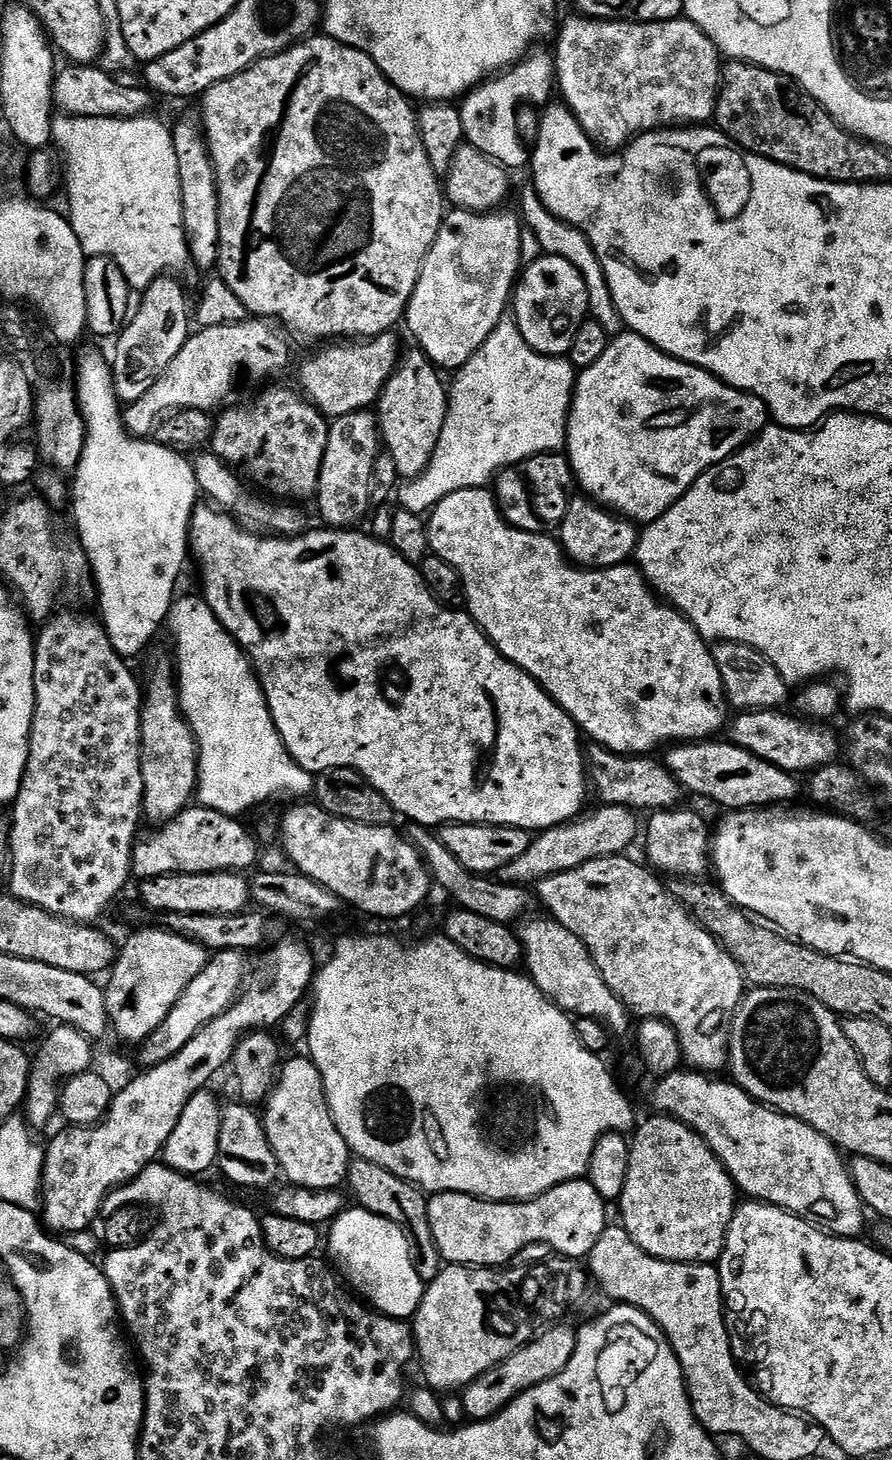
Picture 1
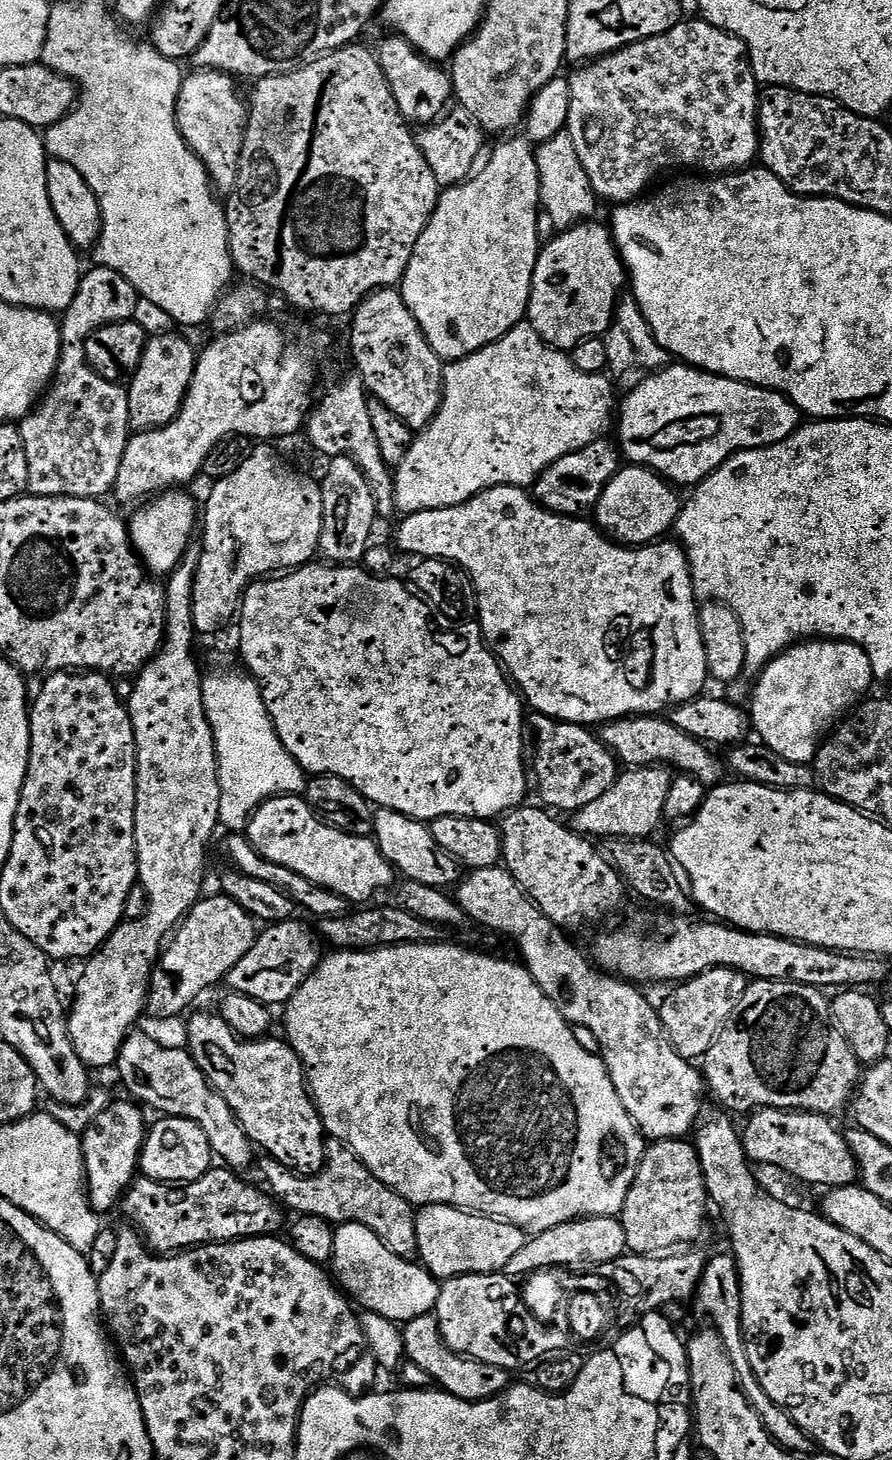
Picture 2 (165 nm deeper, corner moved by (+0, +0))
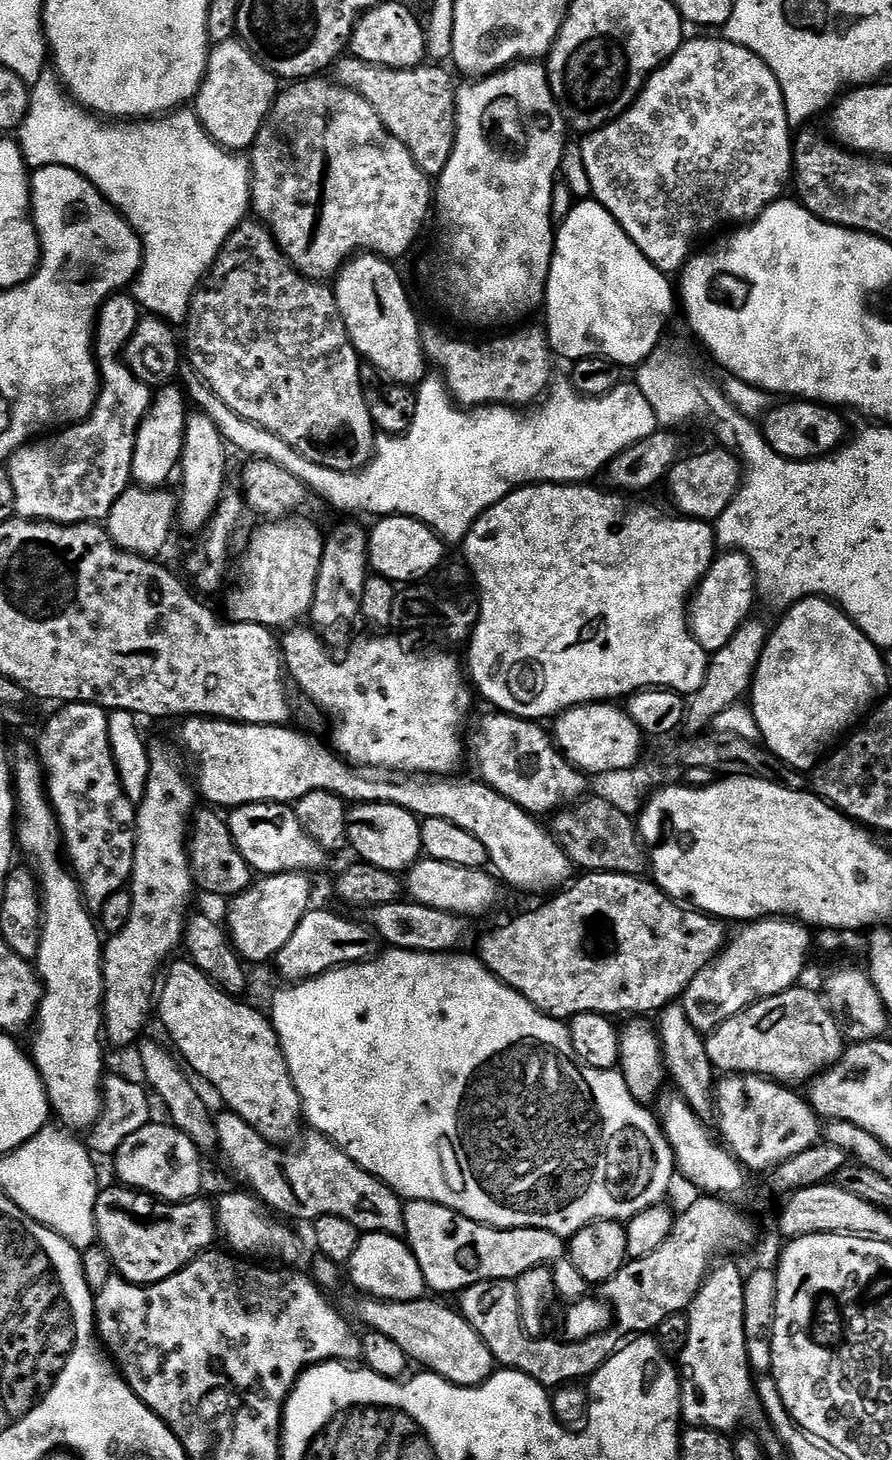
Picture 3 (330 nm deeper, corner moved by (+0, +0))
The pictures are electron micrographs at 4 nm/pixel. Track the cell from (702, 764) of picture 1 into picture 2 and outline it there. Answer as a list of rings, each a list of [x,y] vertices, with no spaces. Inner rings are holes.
[[[659,715],[628,716],[603,725],[598,735],[603,740],[604,747],[611,750],[617,761],[629,769],[667,766],[677,773],[694,777],[705,786],[715,786],[725,779],[725,761],[721,757],[719,760],[709,745],[702,744],[675,728],[671,719]]]

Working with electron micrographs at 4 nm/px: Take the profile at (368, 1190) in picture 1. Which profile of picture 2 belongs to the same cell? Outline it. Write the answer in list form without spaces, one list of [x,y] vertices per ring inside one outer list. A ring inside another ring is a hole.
[[[332,1142],[327,1145],[324,1169],[316,1173],[315,1176],[293,1174],[286,1166],[282,1166],[277,1160],[271,1158],[265,1159],[265,1161],[264,1176],[268,1179],[269,1184],[267,1184],[267,1187],[270,1189],[271,1195],[275,1196],[285,1209],[291,1210],[293,1208],[293,1213],[301,1216],[317,1216],[331,1222],[333,1225],[339,1226],[349,1223],[348,1200],[352,1200],[352,1212],[356,1215],[353,1216],[355,1223],[369,1228],[386,1246],[386,1250],[398,1254],[398,1258],[410,1261],[417,1259],[418,1234],[416,1233],[416,1212],[414,1211],[414,1205],[406,1198],[399,1196],[394,1190],[390,1190],[390,1186],[386,1186],[373,1172],[365,1168],[361,1160],[345,1147],[343,1143]]]

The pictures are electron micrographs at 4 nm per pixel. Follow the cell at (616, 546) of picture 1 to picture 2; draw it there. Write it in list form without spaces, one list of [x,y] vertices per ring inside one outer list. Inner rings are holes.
[[[624,466],[619,472],[606,482],[594,509],[594,523],[603,535],[609,540],[630,548],[643,548],[645,544],[657,543],[667,532],[671,533],[676,524],[677,517],[680,516],[682,507],[682,496],[679,496],[677,489],[669,484],[664,477],[652,471],[651,468],[641,468],[639,466]]]

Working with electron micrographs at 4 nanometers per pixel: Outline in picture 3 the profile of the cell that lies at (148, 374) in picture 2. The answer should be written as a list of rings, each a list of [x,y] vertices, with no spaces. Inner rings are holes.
[[[161,387],[152,397],[150,410],[142,418],[136,431],[134,452],[132,454],[132,480],[139,487],[163,489],[168,479],[180,467],[180,458],[184,454],[184,431],[190,415],[189,405],[183,391],[176,388]]]

